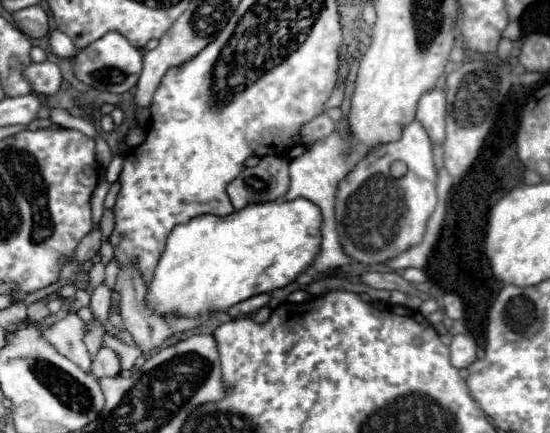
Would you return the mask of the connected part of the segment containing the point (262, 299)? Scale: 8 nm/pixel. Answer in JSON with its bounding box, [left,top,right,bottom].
[226,293,270,317]

